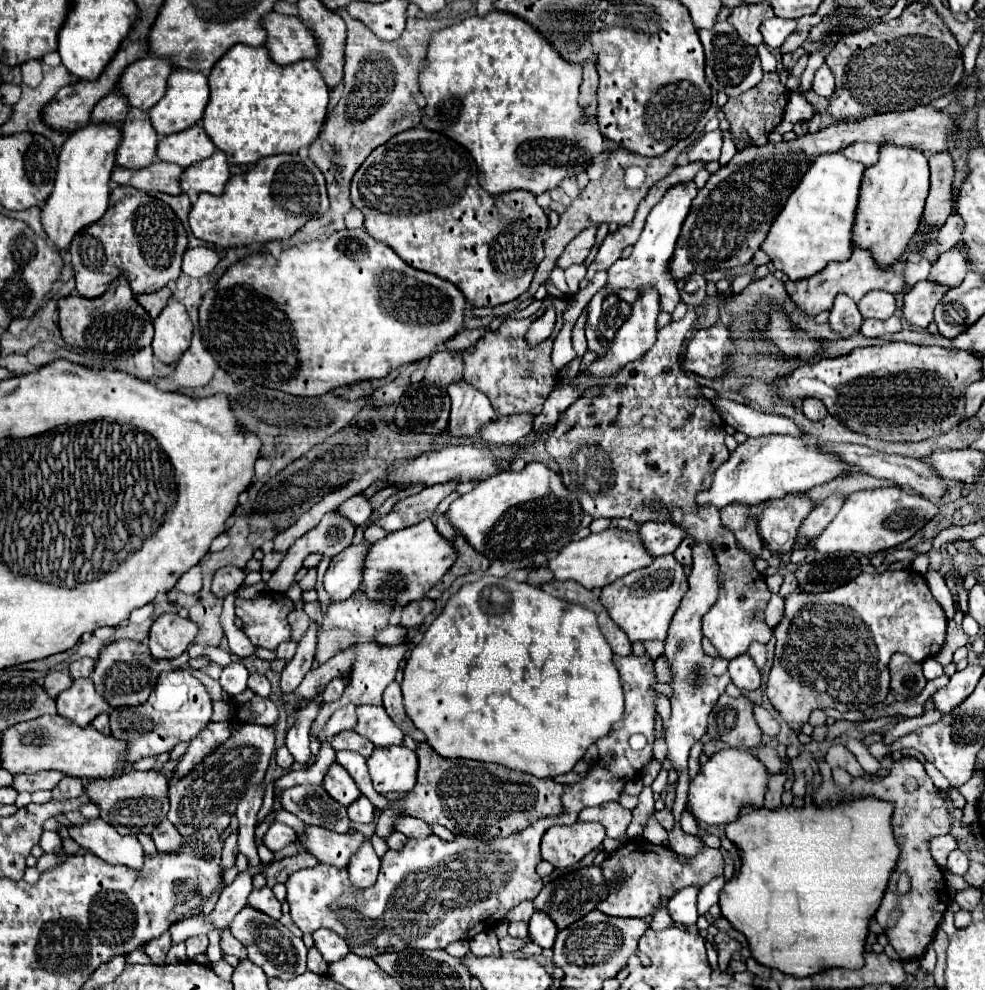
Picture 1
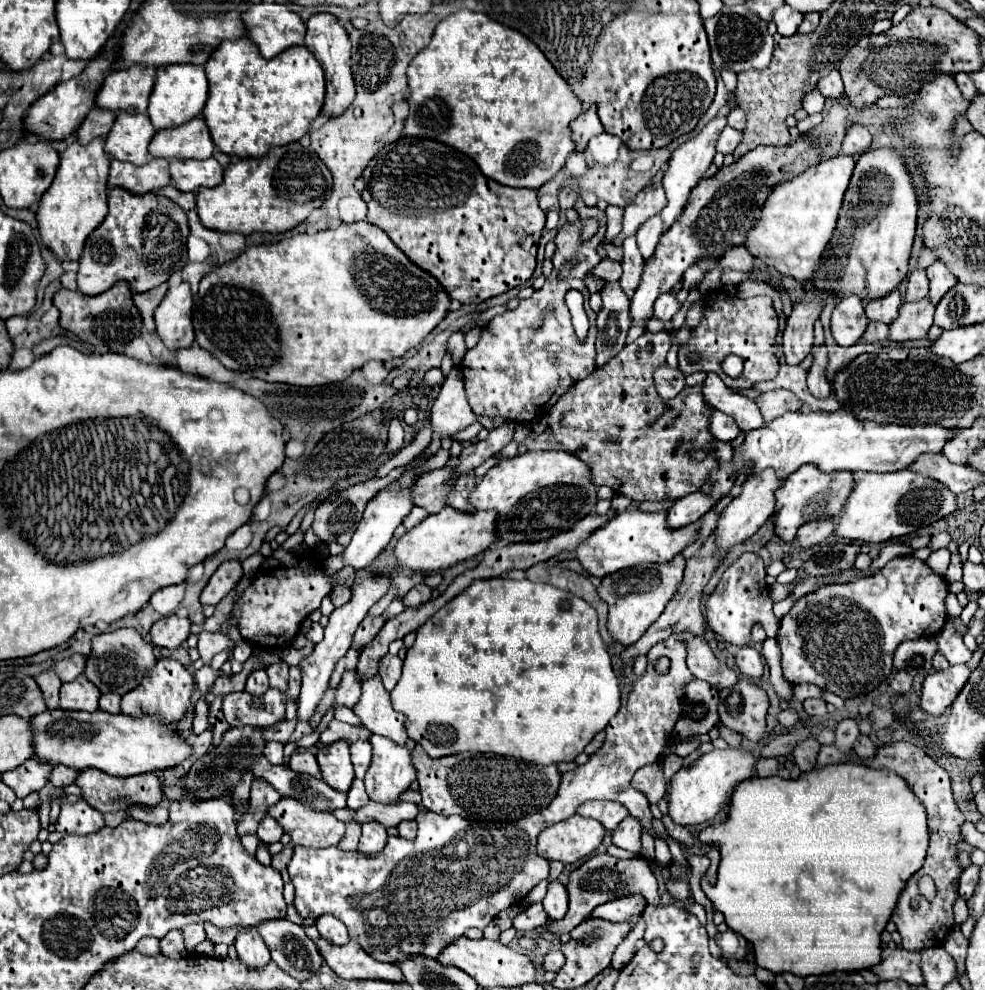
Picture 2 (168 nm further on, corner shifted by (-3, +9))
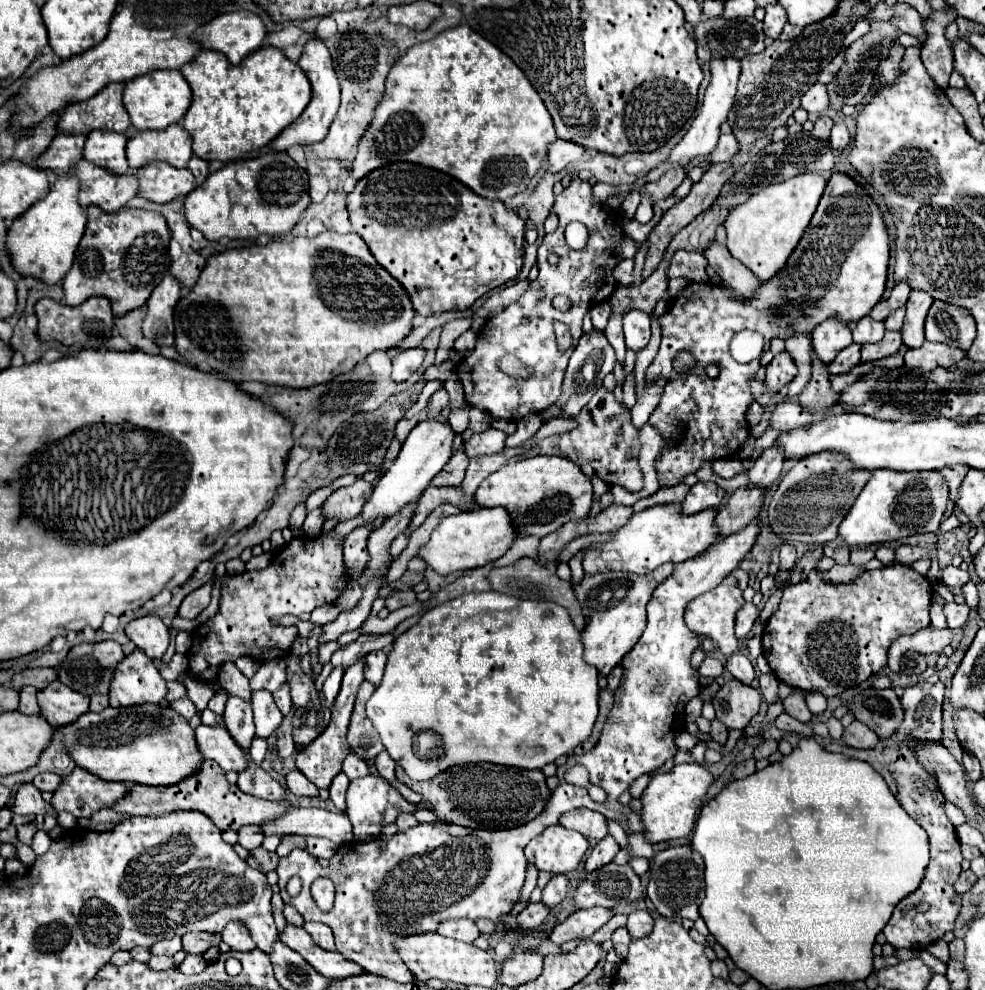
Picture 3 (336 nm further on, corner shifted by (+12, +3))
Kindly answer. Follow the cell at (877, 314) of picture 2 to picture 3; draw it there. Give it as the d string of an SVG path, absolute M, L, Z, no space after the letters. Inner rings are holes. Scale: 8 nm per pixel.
M864 317L862 321L850 325L852 335L854 335L854 343L858 345L868 345L868 343L876 343L884 337L884 323L874 321L870 317Z

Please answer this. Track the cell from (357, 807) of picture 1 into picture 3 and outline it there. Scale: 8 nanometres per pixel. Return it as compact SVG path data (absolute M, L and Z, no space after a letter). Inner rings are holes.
M338 773L330 785L330 799L334 801L334 805L344 811L346 809L346 789L348 789L348 777L344 773Z

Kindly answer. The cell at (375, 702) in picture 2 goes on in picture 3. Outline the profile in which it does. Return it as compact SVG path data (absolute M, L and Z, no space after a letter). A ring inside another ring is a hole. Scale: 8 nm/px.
M364 681L360 685L356 705L354 705L354 713L352 713L352 719L350 719L350 725L348 725L348 733L346 733L350 751L356 757L360 757L362 761L372 761L372 763L374 763L376 755L384 751L380 735L376 733L376 729L372 727L372 723L368 721L366 711L364 711L366 701L370 699L374 689L376 687L372 683L368 683L368 681Z

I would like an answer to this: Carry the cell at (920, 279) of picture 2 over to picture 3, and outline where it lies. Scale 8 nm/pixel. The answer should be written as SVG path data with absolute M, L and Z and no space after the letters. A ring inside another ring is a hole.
M904 307L896 309L896 311L884 321L884 325L886 325L888 331L898 331L898 329L902 327L902 319L904 319Z

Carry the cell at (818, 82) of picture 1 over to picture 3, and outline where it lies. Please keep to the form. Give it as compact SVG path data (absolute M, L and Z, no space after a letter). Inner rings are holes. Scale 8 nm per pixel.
M820 83L812 85L802 97L802 109L806 109L808 113L824 113L828 109L826 85L820 85Z

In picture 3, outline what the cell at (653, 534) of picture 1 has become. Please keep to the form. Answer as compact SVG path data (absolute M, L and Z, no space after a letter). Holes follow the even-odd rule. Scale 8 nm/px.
M700 481L686 495L686 499L682 503L682 511L686 515L692 515L692 513L710 509L710 507L716 507L716 505L722 503L724 495L726 495L726 491L720 489L716 483L710 483L710 481L704 483L704 481Z

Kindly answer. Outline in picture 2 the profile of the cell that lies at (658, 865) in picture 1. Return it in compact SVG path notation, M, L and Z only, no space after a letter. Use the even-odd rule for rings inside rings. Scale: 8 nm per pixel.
M627 895L621 899L613 899L609 903L603 903L595 907L591 913L593 917L603 917L609 921L629 921L635 915L641 915L647 907L647 901L641 895Z

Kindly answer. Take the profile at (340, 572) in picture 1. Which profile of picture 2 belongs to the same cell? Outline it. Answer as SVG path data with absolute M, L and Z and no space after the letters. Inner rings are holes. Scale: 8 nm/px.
M407 471L395 485L391 485L391 489L385 489L383 493L375 495L375 499L371 499L371 501L367 503L367 509L365 509L365 513L363 513L363 519L361 519L361 523L359 523L359 527L357 527L357 531L355 531L355 535L353 535L353 539L351 539L351 543L349 543L349 545L343 549L343 553L341 553L341 559L343 559L343 565L345 565L345 567L351 567L351 569L355 569L355 571L363 571L363 569L367 569L367 567L377 559L377 555L389 545L389 541L393 539L395 527L401 525L403 517L409 515L409 511L411 511L411 507L413 507L413 501L411 501L411 497L407 495L407 487L413 483L415 475L417 475L417 473Z

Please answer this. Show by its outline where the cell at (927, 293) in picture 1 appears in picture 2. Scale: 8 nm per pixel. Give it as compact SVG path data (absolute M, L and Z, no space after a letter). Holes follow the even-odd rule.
M929 297L917 299L913 303L903 303L899 309L899 317L891 323L889 339L891 341L907 341L925 337L929 327L933 325L933 311L935 305Z

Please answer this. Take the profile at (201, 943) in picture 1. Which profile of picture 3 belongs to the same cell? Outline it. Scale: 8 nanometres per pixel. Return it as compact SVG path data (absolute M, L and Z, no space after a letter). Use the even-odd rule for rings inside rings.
M170 937L170 939L162 939L162 941L158 941L156 945L152 945L150 947L150 953L152 955L174 955L174 953L178 953L182 949L182 941L180 941L180 937Z

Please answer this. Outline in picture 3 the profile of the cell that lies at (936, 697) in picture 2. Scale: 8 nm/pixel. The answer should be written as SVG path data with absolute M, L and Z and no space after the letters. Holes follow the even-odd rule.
M916 683L912 687L904 689L902 695L902 707L904 707L904 721L900 729L888 737L880 739L874 749L852 749L842 743L830 743L826 745L828 751L836 751L860 761L870 763L874 769L880 769L880 775L886 779L890 791L896 795L898 803L904 807L904 811L920 825L926 829L930 837L930 865L928 871L922 879L922 885L918 891L908 895L900 905L896 905L888 925L884 927L884 935L888 943L894 949L924 949L932 941L938 941L944 937L946 931L954 929L954 921L960 911L960 895L952 889L952 883L962 871L962 853L960 853L960 843L954 831L954 825L944 813L944 795L936 793L936 783L932 781L932 775L916 761L914 753L914 743L918 741L942 741L942 701L944 701L944 685L938 683Z

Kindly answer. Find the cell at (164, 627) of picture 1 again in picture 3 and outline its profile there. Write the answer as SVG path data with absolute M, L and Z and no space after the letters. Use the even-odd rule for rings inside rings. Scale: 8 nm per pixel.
M154 615L140 617L140 619L134 619L132 623L128 623L126 635L150 659L162 657L168 649L168 643L170 643L168 627L164 625L164 621L160 617L154 617Z

